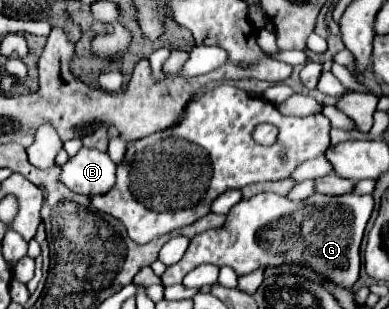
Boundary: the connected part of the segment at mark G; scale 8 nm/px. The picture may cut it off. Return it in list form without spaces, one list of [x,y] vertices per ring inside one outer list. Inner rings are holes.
[[[259,193],[251,199],[241,199],[229,211],[223,227],[209,229],[191,239],[183,259],[165,271],[161,281],[165,287],[177,285],[191,269],[203,263],[213,263],[217,267],[227,265],[237,275],[247,275],[259,267],[267,269],[281,265],[299,265],[315,271],[325,281],[331,281],[351,291],[359,281],[361,269],[359,249],[371,211],[373,211],[371,195],[351,195],[351,193],[339,197],[315,193],[301,203],[299,201],[293,203],[287,197],[271,193]],[[269,205],[271,205],[271,223],[267,223],[269,227],[265,229],[271,229],[271,235],[267,233],[263,235],[263,231],[259,231],[263,229],[259,217],[265,209],[269,209]]]

